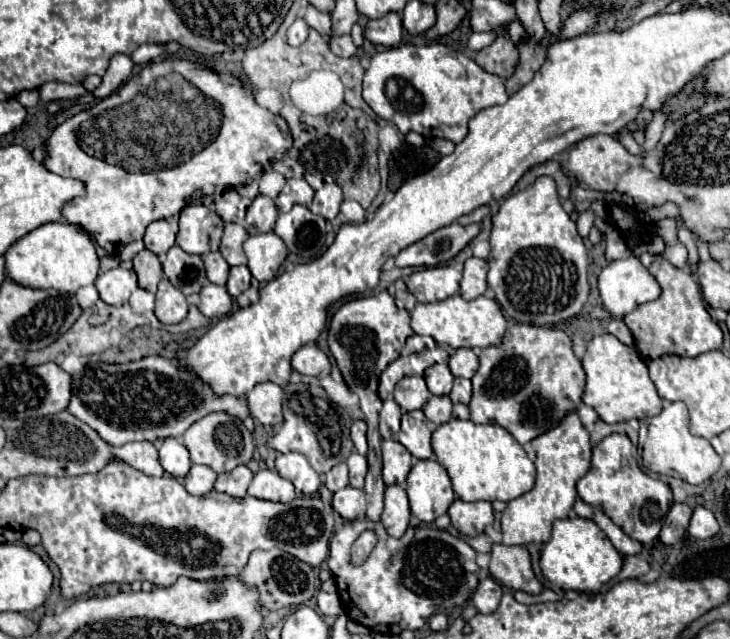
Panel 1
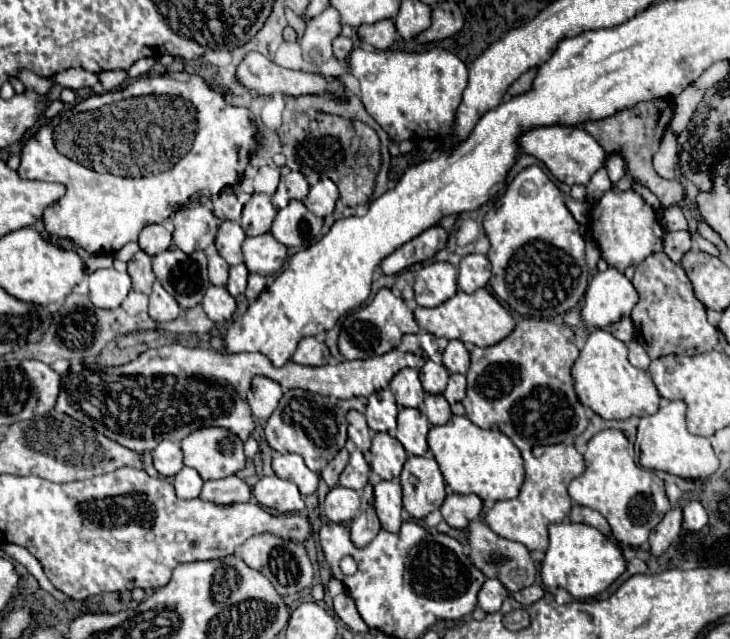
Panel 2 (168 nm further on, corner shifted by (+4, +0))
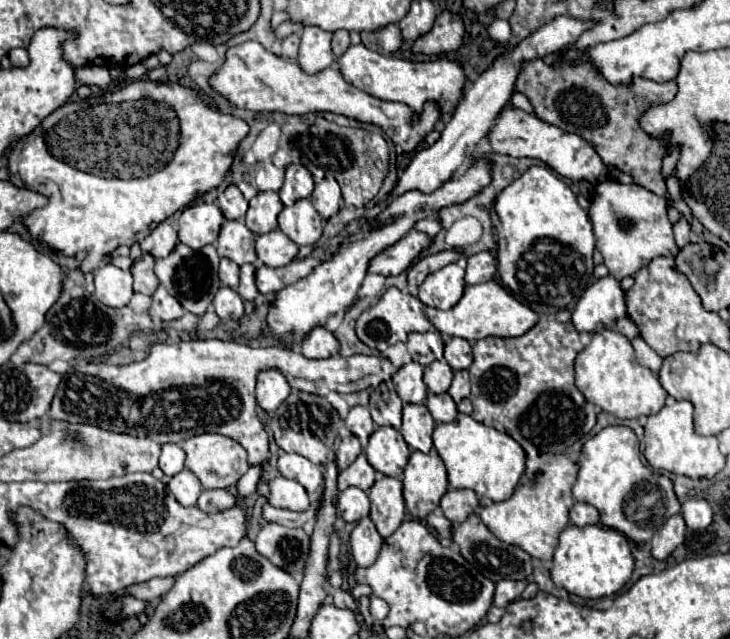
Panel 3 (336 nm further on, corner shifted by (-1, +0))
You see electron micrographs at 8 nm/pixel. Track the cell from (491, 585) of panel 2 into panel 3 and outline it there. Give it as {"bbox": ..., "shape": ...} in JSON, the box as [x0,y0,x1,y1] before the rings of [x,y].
{"bbox":[493,581,527,607],"shape":[[[499,581],[495,585],[495,597],[493,597],[493,605],[495,607],[505,607],[507,603],[515,601],[521,597],[523,589],[525,589],[527,581]]]}

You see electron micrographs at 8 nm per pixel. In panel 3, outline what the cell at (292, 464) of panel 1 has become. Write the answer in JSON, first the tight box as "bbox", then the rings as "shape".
{"bbox":[277,451,323,495],"shape":[[[281,451],[279,459],[277,459],[277,469],[279,469],[279,473],[283,477],[295,479],[297,483],[301,483],[309,495],[313,495],[323,485],[323,471],[321,471],[321,467],[313,465],[303,455]]]}

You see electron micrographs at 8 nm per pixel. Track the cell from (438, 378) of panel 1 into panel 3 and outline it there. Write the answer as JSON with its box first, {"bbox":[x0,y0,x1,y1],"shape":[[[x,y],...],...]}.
{"bbox":[423,361,453,393],"shape":[[[433,361],[425,367],[423,381],[433,393],[447,393],[453,381],[453,369],[447,365],[447,361]]]}

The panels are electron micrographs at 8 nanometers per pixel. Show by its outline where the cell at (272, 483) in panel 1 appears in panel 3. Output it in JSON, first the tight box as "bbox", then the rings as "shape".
{"bbox":[267,477,311,511],"shape":[[[275,477],[269,481],[267,501],[273,507],[289,509],[289,511],[305,511],[311,503],[305,487],[301,487],[297,481],[285,479],[285,477]]]}

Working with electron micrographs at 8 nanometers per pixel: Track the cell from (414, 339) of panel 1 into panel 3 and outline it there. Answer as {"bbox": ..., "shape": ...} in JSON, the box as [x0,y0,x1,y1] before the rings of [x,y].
{"bbox":[405,331,443,365],"shape":[[[437,331],[413,332],[405,342],[413,361],[429,365],[435,359],[443,359],[443,340]]]}

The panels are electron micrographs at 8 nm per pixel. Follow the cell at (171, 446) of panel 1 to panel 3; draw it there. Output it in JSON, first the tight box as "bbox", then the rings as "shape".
{"bbox":[159,443,185,477],"shape":[[[165,443],[161,447],[161,457],[159,457],[159,467],[167,477],[177,475],[179,471],[185,469],[185,451],[175,445],[175,443]]]}

